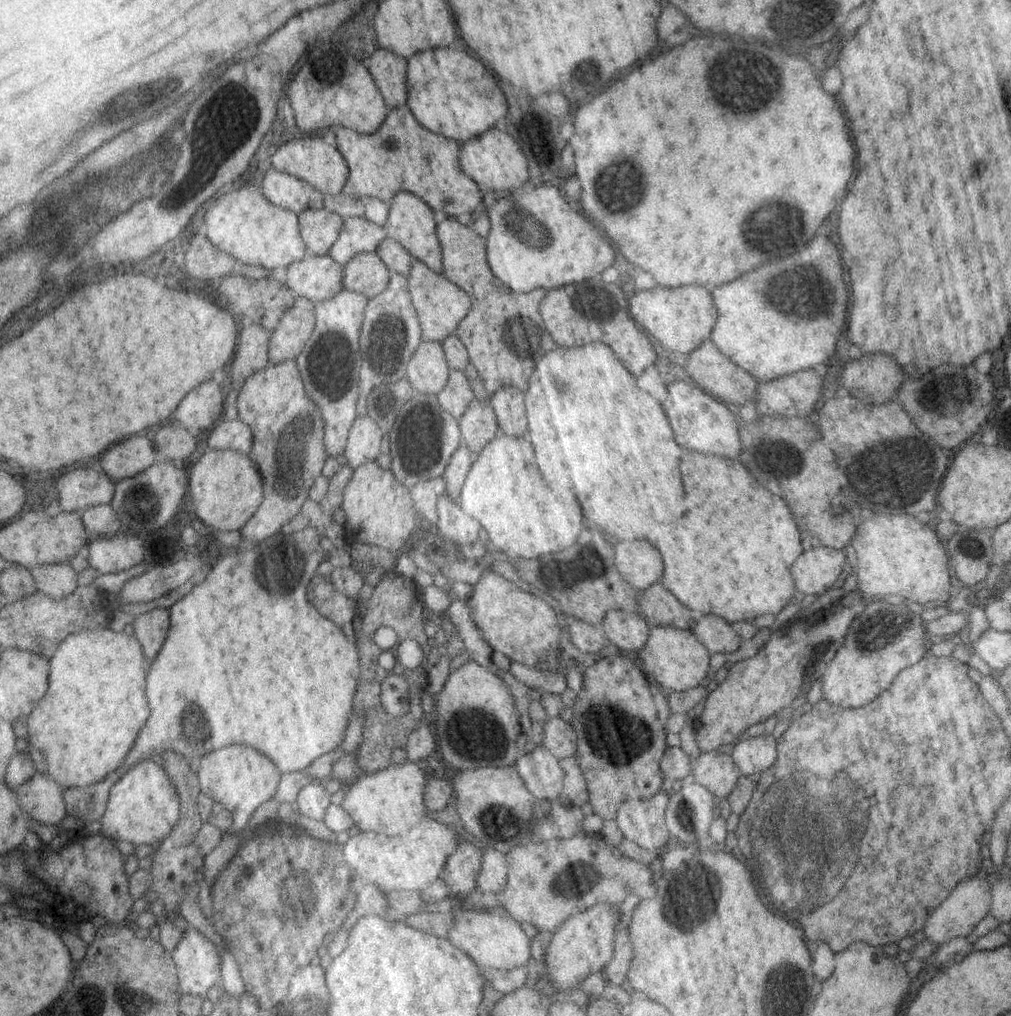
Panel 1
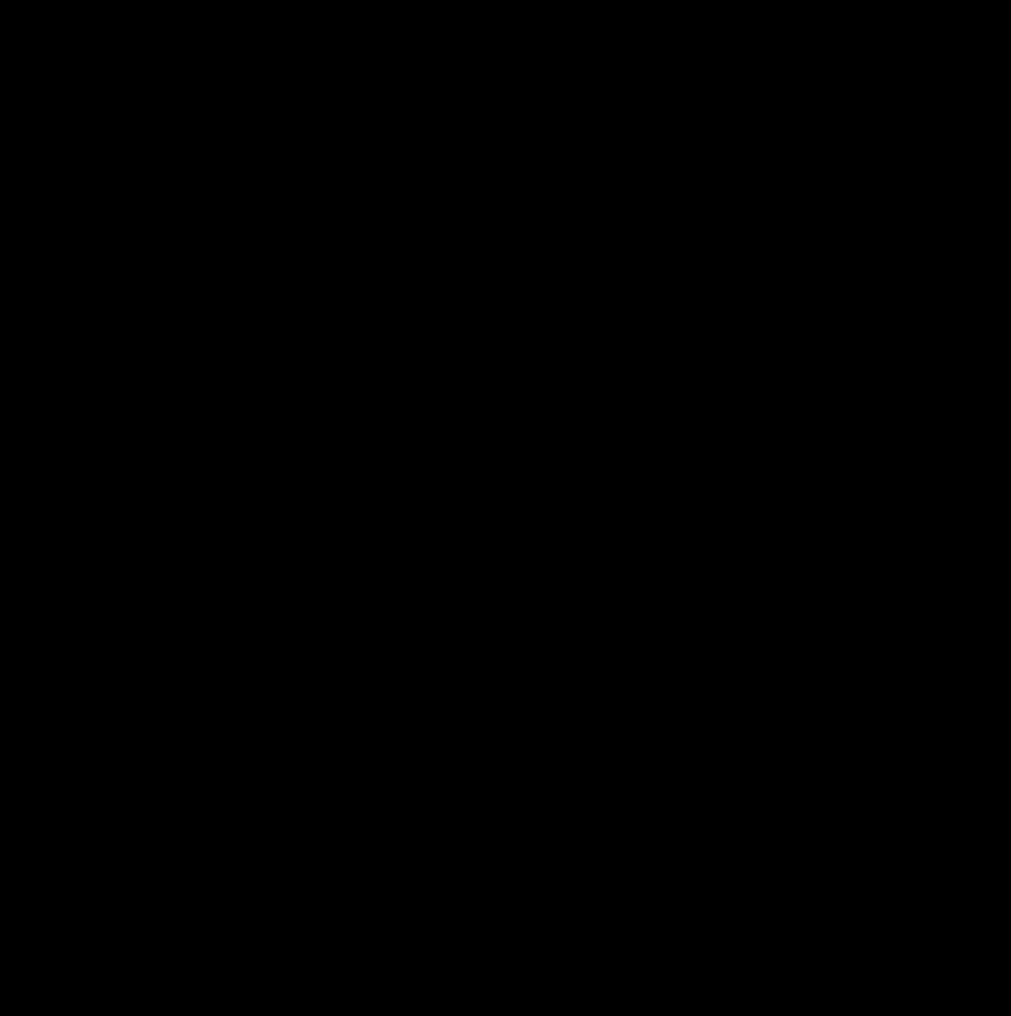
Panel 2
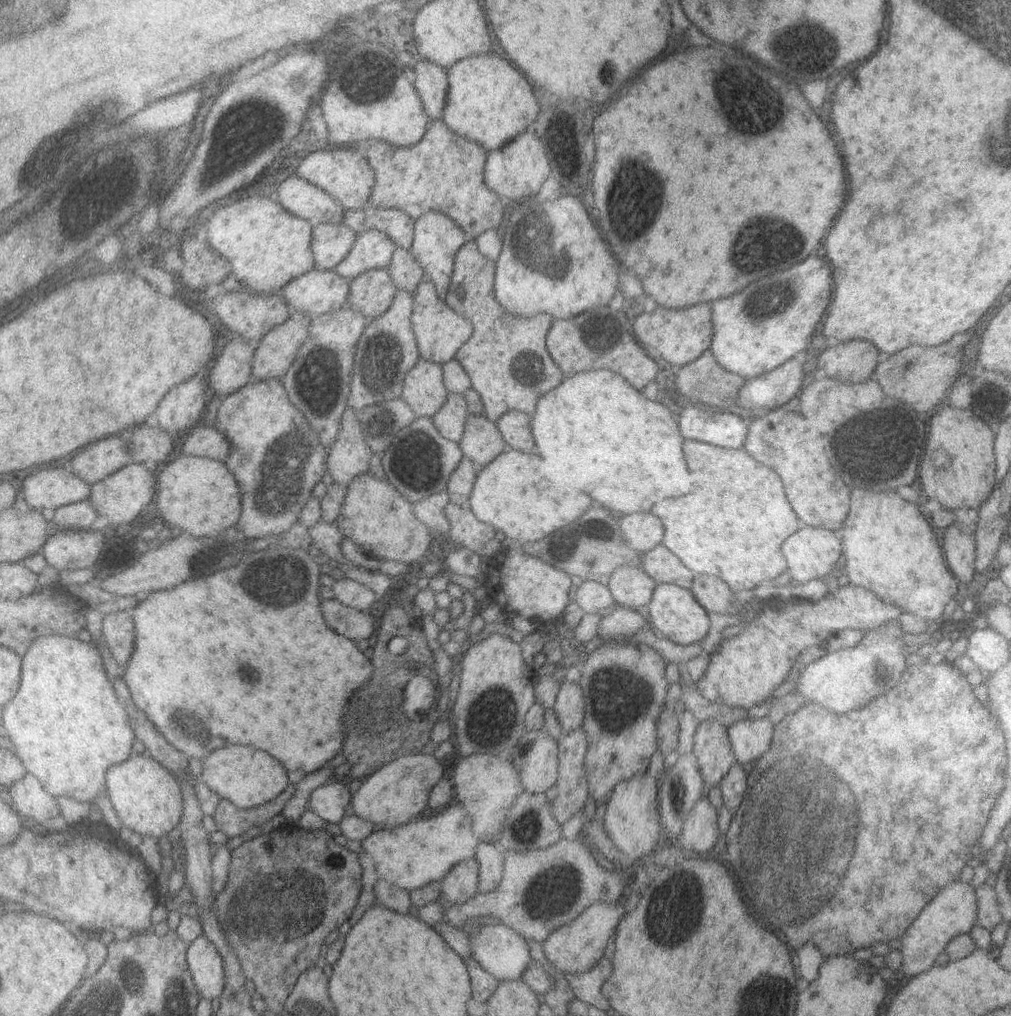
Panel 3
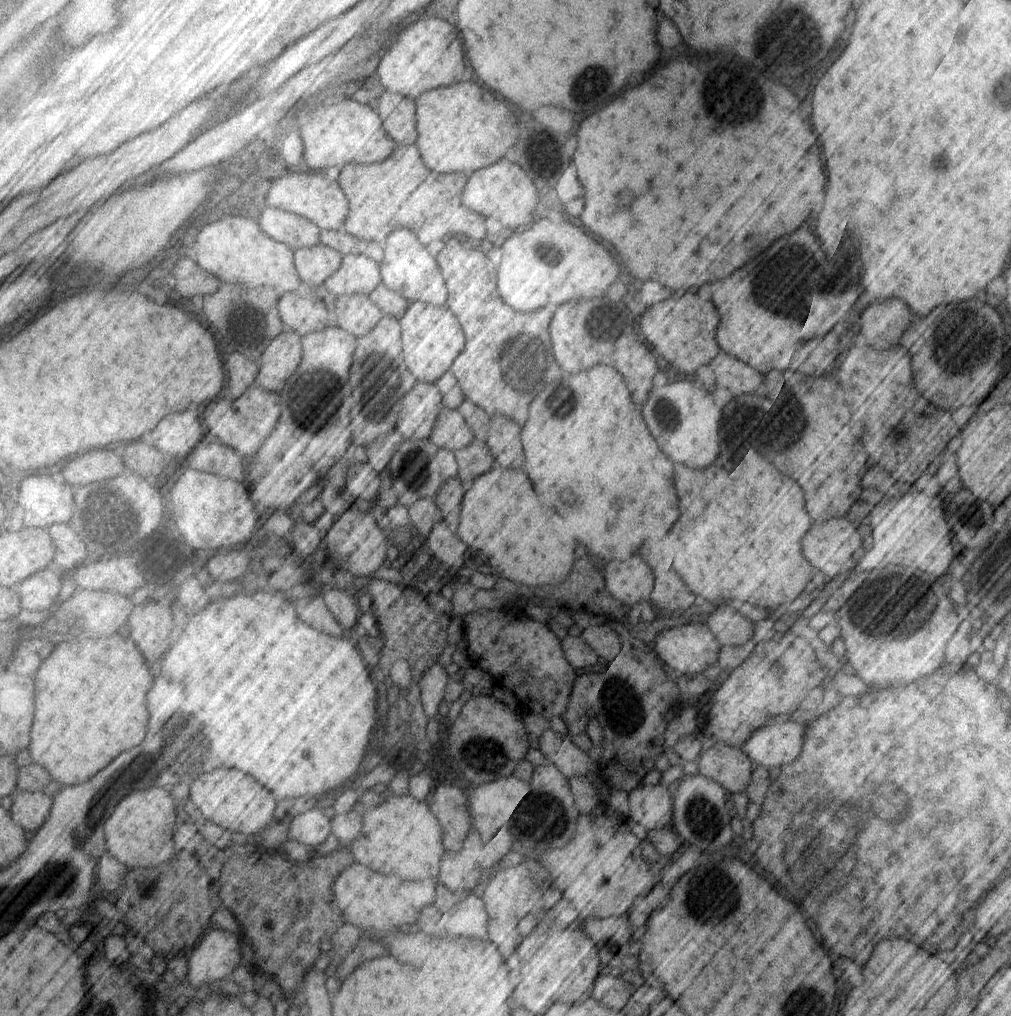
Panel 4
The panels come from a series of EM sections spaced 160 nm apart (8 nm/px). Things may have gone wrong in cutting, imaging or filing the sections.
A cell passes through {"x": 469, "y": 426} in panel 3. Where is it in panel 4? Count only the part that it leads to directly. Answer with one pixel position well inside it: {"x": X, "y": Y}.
{"x": 476, "y": 459}

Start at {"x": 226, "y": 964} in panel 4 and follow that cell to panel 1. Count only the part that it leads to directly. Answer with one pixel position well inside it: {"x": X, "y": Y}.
{"x": 195, "y": 960}

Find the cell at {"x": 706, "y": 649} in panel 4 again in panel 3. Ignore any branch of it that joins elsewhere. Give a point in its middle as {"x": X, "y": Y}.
{"x": 675, "y": 614}

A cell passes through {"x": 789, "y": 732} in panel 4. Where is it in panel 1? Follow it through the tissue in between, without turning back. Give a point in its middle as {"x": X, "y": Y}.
{"x": 753, "y": 756}

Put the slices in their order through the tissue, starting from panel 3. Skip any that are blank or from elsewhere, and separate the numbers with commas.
3, 1, 4

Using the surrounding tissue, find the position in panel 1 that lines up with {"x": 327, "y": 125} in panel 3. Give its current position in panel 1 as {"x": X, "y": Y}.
{"x": 290, "y": 113}

